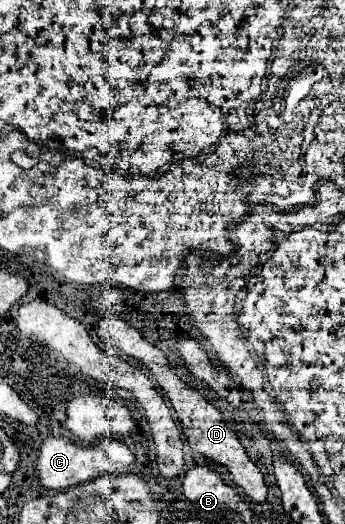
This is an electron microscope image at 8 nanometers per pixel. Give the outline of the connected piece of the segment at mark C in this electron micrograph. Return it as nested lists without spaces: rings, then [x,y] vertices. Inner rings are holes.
[[[47,438],[47,440],[43,440],[43,444],[37,452],[35,472],[37,472],[37,478],[41,480],[41,486],[45,486],[49,490],[65,490],[69,486],[75,486],[75,484],[81,484],[87,480],[95,480],[103,474],[119,474],[133,462],[135,462],[133,452],[115,438],[101,440],[99,444],[95,444],[91,448],[81,448],[73,442],[69,442],[67,438]]]

